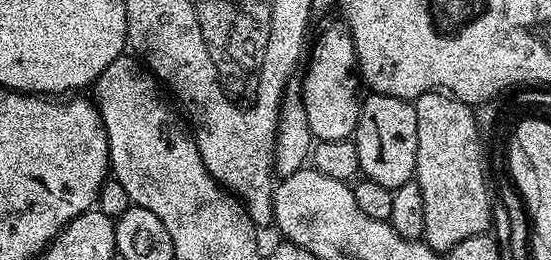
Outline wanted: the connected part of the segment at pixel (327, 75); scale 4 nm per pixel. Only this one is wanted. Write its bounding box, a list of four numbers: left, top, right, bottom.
[300,25,362,140]

